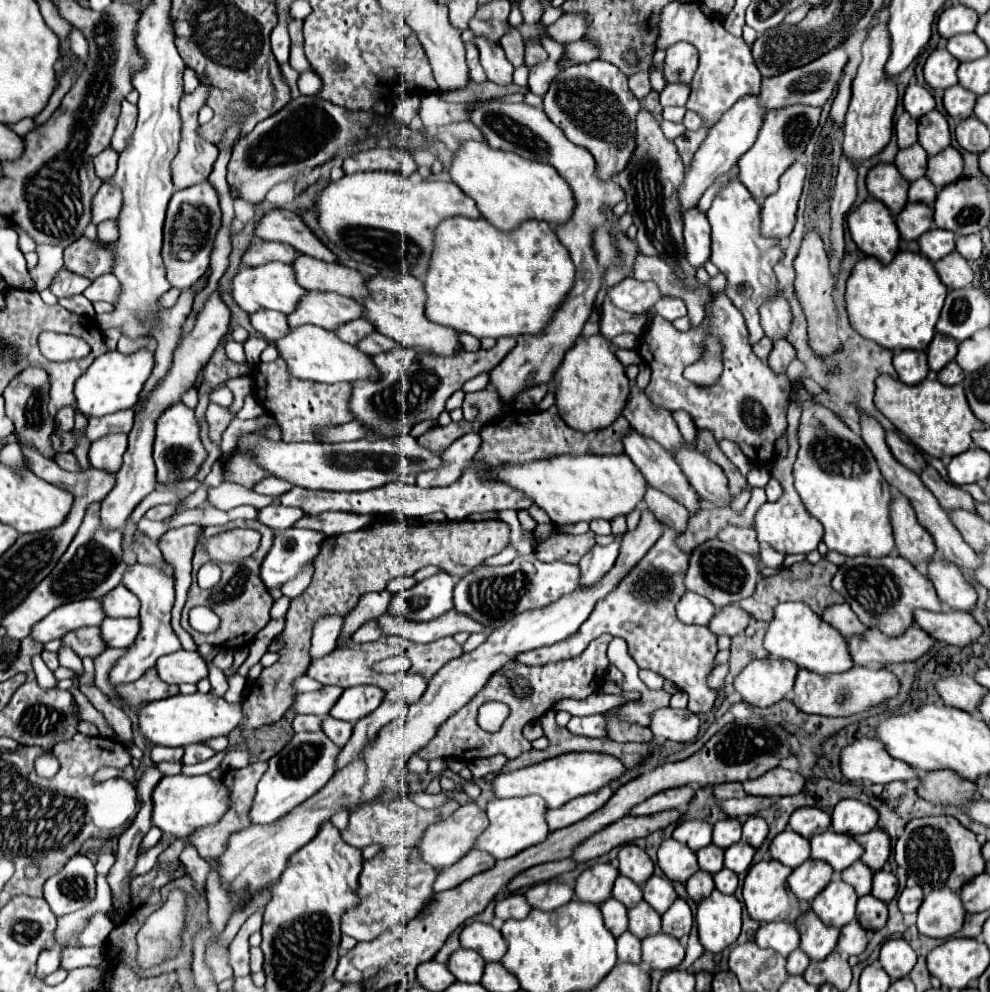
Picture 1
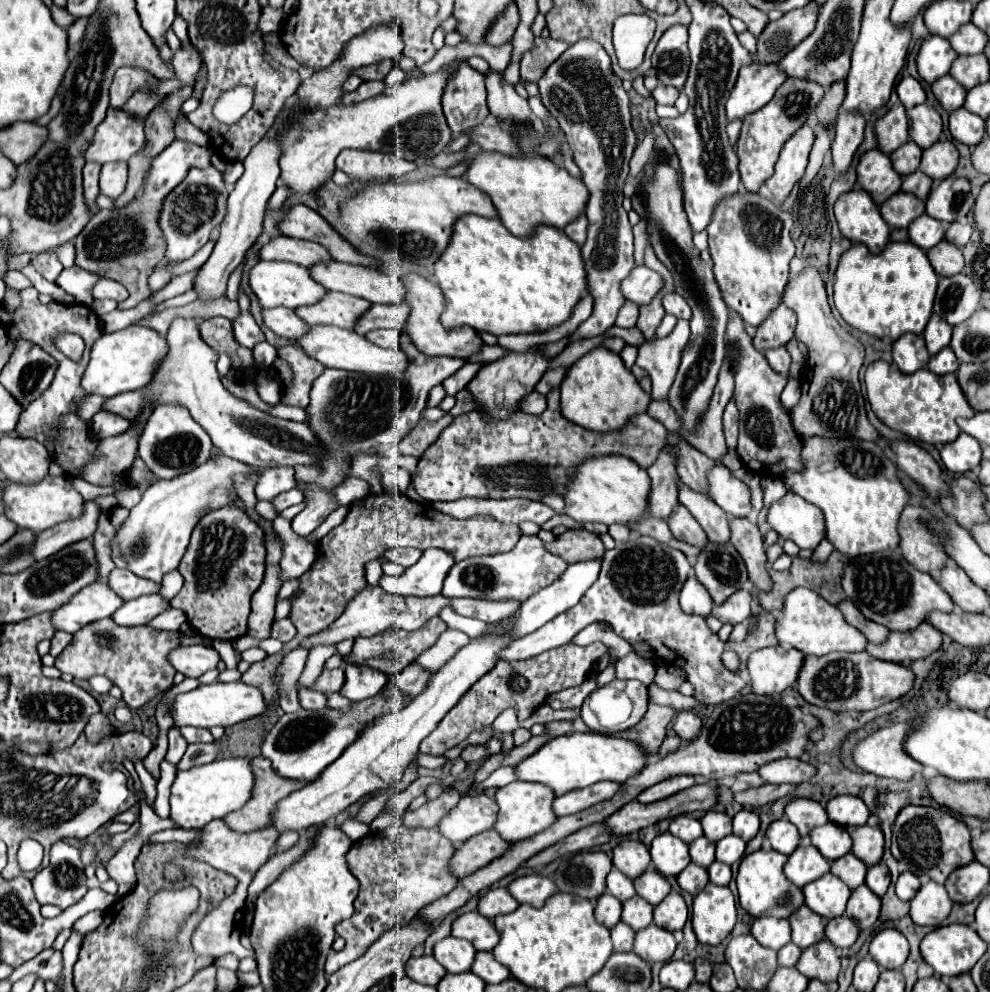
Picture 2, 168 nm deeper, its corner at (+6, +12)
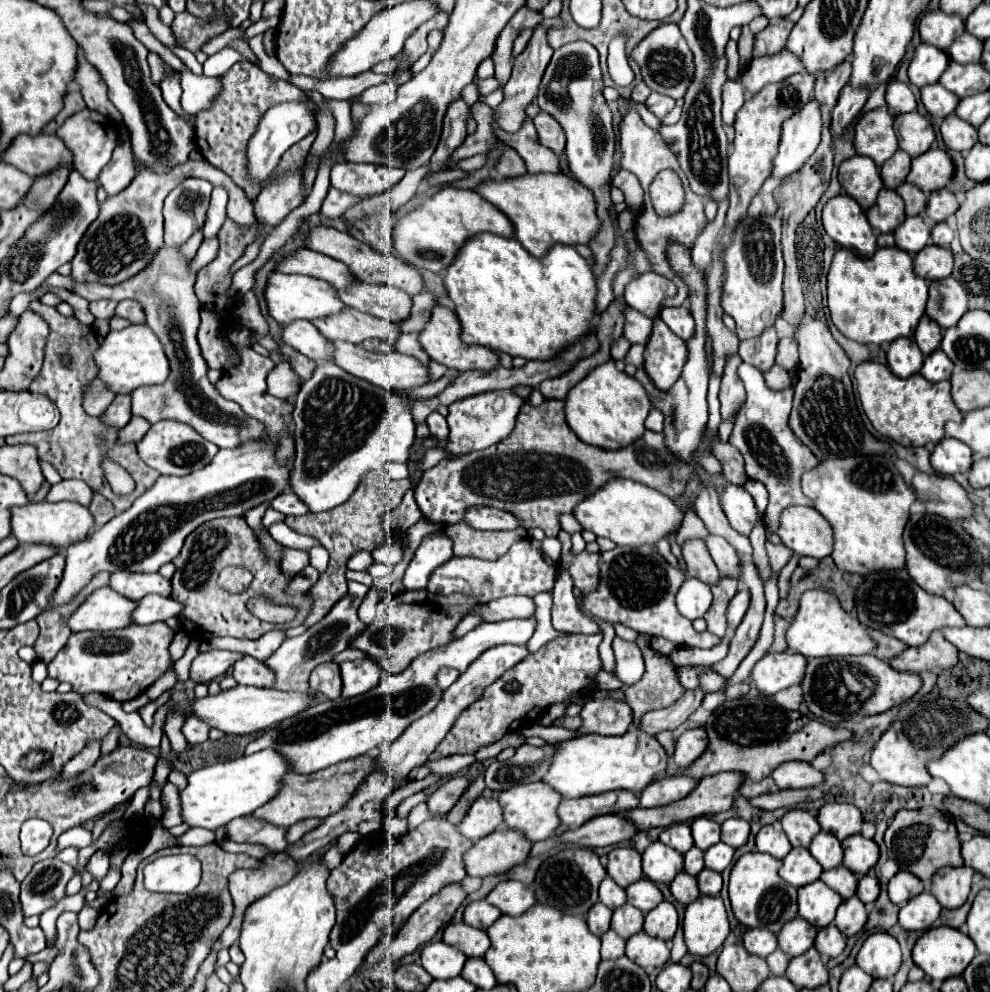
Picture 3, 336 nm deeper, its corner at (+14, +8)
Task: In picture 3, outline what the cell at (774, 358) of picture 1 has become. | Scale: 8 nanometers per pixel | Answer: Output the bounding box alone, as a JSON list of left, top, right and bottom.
[764,365,790,391]

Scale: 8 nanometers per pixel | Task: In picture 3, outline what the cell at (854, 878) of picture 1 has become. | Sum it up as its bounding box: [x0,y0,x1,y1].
[820,865,858,899]

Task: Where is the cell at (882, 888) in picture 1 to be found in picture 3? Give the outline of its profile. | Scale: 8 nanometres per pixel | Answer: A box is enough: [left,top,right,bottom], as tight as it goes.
[856,873,880,905]

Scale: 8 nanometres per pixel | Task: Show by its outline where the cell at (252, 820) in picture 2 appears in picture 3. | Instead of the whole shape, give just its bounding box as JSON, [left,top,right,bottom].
[250,755,374,827]

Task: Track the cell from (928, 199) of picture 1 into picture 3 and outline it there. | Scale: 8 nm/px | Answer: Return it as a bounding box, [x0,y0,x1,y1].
[896,183,926,215]

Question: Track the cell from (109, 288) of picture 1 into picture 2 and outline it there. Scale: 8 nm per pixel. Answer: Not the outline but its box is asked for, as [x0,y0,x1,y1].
[94,277,128,303]

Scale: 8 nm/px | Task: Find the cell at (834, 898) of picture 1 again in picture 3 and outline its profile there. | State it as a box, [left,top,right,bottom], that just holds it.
[798,881,842,929]

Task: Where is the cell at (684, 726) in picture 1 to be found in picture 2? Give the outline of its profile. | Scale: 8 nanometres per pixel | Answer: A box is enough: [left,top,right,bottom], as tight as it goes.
[672,711,702,743]

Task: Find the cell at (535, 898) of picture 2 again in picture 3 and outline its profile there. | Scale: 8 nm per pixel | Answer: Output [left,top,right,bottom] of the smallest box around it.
[486,881,536,915]

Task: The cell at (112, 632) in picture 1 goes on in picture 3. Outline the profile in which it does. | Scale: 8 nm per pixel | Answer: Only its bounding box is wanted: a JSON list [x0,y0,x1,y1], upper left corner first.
[132,595,182,625]

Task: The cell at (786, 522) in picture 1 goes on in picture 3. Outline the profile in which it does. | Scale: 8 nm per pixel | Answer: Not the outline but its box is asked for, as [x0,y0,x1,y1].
[778,507,832,559]

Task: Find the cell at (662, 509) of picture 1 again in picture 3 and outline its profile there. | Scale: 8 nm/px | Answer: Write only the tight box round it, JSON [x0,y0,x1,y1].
[682,539,720,585]

